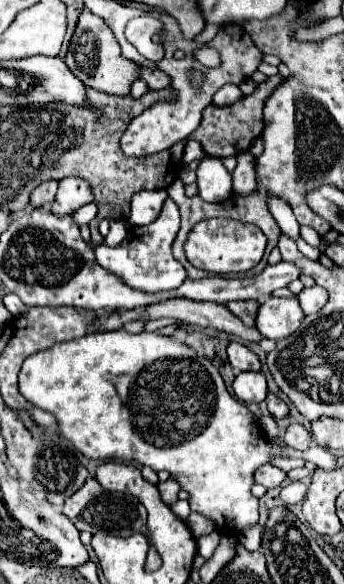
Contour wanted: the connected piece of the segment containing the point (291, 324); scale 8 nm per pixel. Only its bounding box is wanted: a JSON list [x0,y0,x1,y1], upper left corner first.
[257,298,303,340]

